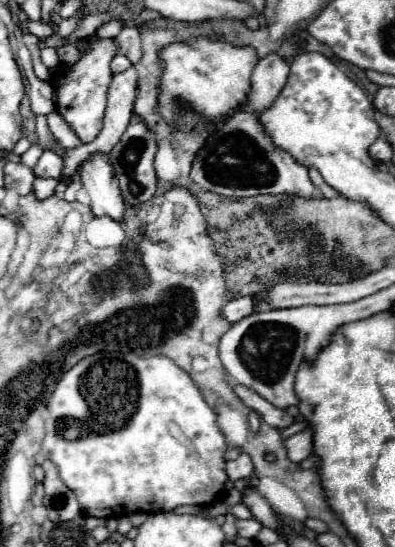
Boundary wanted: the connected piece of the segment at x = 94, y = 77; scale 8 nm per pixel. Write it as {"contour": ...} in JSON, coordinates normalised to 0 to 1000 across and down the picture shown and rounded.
{"contour":[[[241,66],[225,69],[225,91],[205,102],[205,110],[175,124],[159,124],[139,135],[134,154],[144,161],[144,205],[175,223],[175,230],[195,241],[205,260],[235,260],[256,241],[256,219],[266,212],[271,194],[271,165],[286,143],[276,128],[276,113],[291,102],[291,73],[246,73]]]}

